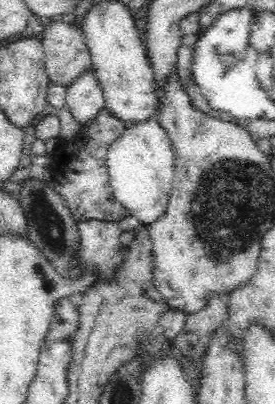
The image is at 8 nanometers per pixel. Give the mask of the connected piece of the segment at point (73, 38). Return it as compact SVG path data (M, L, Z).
M51 19L43 31L45 66L50 82L67 87L77 76L92 68L85 35L75 23Z

